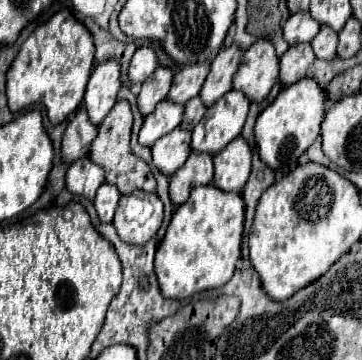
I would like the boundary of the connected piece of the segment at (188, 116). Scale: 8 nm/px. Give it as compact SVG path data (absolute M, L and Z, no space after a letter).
M191 98L191 100L185 104L185 112L183 112L183 120L181 120L179 128L193 130L193 128L199 124L199 120L205 116L203 110L207 110L205 104L203 104L199 98Z

